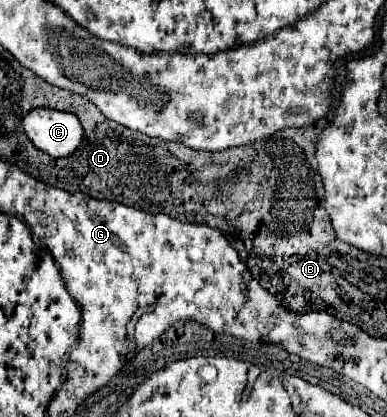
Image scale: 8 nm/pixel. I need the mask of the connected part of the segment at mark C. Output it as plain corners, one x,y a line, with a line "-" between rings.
52,108
30,110
24,116
22,126
32,144
52,158
70,156
84,138
80,120
74,114

